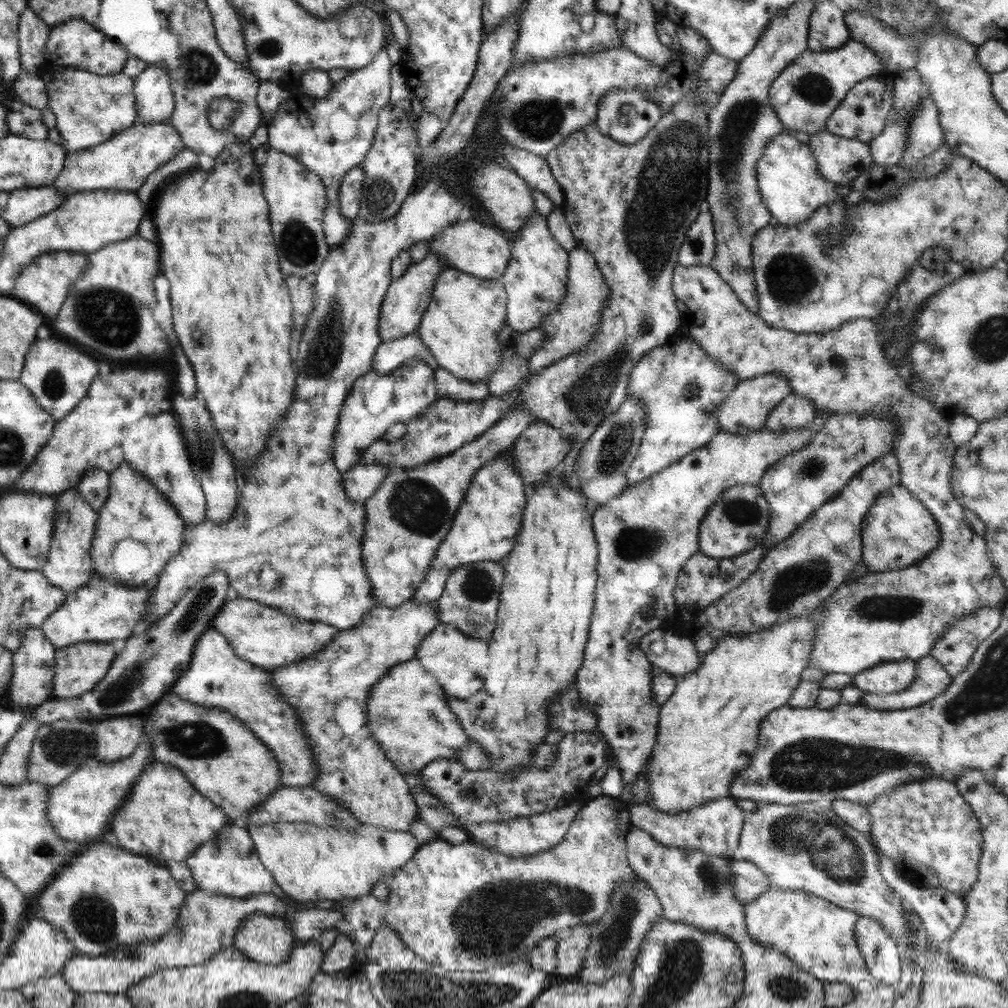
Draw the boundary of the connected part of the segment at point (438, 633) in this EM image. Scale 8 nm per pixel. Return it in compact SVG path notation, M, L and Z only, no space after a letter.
M445 623L436 624L429 634L425 635L419 646L416 648L414 657L418 663L435 678L436 683L443 689L443 692L449 698L458 698L465 700L468 696L473 696L483 684L481 680L487 680L489 676L485 676L483 672L487 672L487 643L480 638L465 636L459 632L457 628L451 628L451 625Z

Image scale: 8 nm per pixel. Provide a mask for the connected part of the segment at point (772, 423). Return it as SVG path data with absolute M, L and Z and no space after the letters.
M789 393L768 412L764 426L767 432L775 434L802 429L811 424L814 411L814 404L808 398Z

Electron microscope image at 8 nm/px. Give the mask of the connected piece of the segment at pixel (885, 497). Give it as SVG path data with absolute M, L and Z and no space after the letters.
M901 484L889 487L867 509L860 533L861 562L869 571L883 572L911 566L933 550L940 541L931 513Z

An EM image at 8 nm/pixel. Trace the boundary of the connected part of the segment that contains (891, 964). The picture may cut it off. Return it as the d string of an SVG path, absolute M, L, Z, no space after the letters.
M859 917L852 931L867 972L883 984L895 987L900 978L899 946L871 918Z

